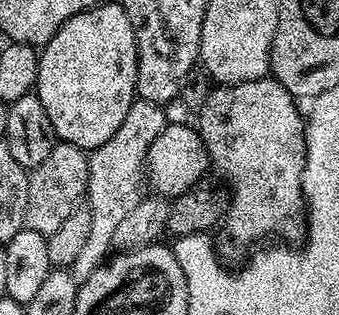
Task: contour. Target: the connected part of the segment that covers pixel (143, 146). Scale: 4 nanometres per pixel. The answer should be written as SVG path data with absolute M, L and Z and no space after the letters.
M135 98L133 105L128 109L128 117L124 117L124 125L120 125L120 129L116 129L116 133L112 133L112 137L108 137L108 141L104 141L104 145L89 152L90 164L88 165L85 202L92 213L92 230L90 230L88 241L84 244L84 250L80 253L80 257L76 257L76 261L68 268L70 274L79 284L88 281L88 277L92 277L95 269L111 254L112 233L116 233L120 220L128 213L132 213L132 209L136 209L136 205L144 198L142 183L144 187L146 154L152 141L156 141L156 137L160 137L160 133L165 131L168 126L168 118L166 119L166 115L162 111L165 110L159 104Z

